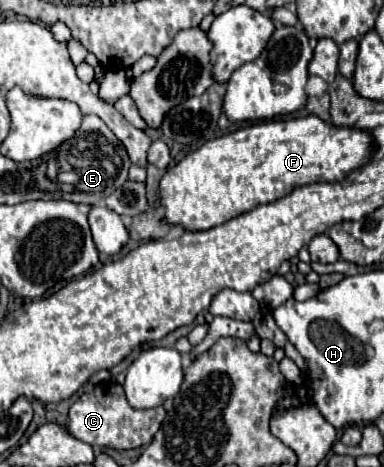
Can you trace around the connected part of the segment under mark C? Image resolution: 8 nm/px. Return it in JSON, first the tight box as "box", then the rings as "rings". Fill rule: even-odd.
{"box":[66,382,166,450],"rings":[[[106,382],[106,384],[98,384],[92,392],[84,392],[72,404],[66,428],[72,436],[92,446],[114,448],[114,450],[134,450],[134,448],[150,444],[164,416],[166,416],[164,406],[150,408],[150,410],[134,410],[128,404],[122,386],[116,382]]]}

